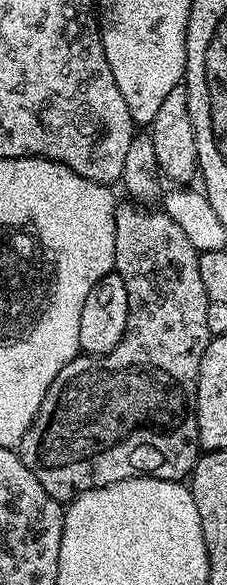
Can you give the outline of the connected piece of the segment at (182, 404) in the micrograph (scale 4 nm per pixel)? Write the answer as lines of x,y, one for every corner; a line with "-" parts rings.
123,199
115,206
115,268
114,272
121,275
125,283
125,291
129,295
129,319
125,327
125,335
121,343
113,351
109,351
104,357
88,357
80,355
70,361
53,379
49,391
45,391
45,399
41,399
41,407
29,427
25,431
23,442
17,446
17,452
37,475
41,487
53,495
60,503
70,503
85,491
93,491
97,487
109,487
113,483
128,481
134,477
156,477
162,481
182,482
190,478
195,465
201,456
201,446
199,443
199,432
197,431
197,391
199,390
199,372
201,371
201,359
211,342
211,332
205,311
207,310
207,296
205,286
201,284
201,274
197,267
200,252
189,243
188,236
181,231
179,223
175,223
167,213
159,207
144,207
130,199

